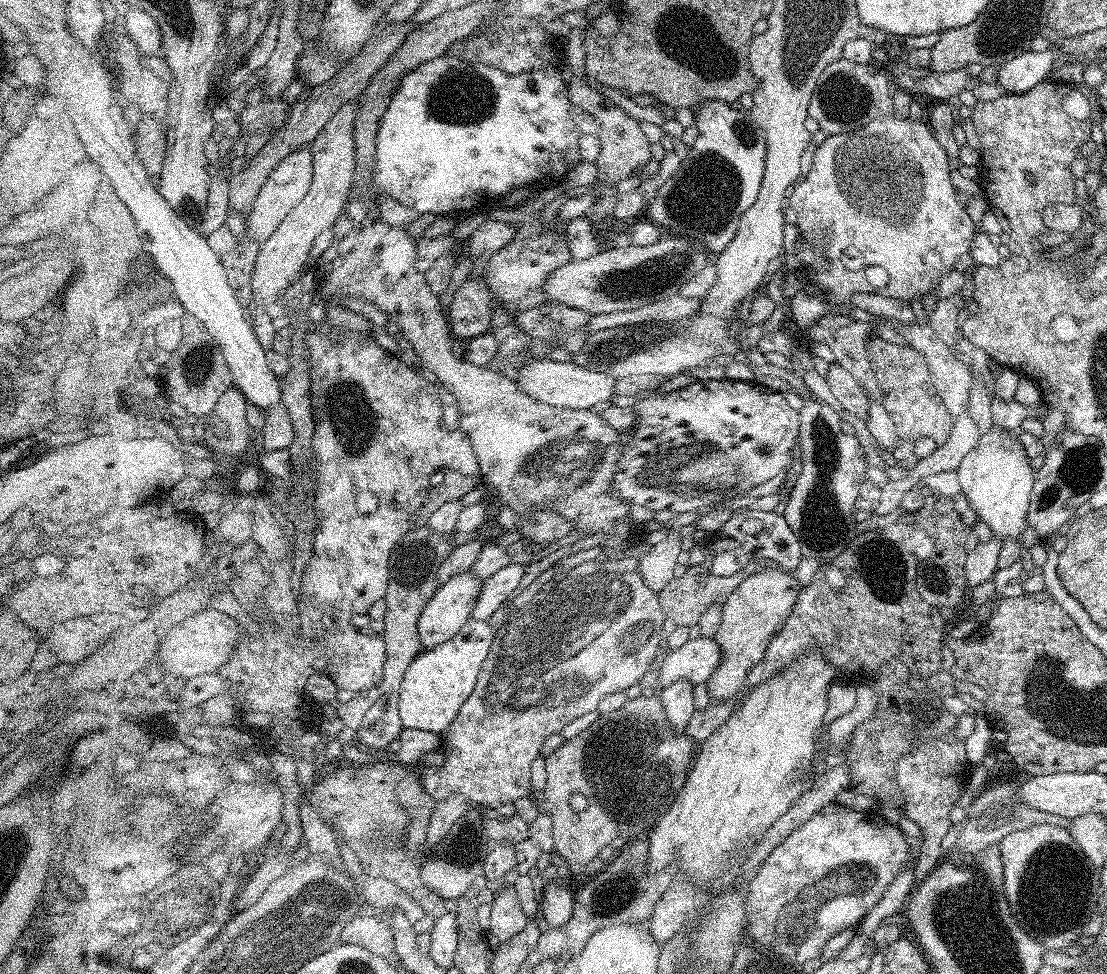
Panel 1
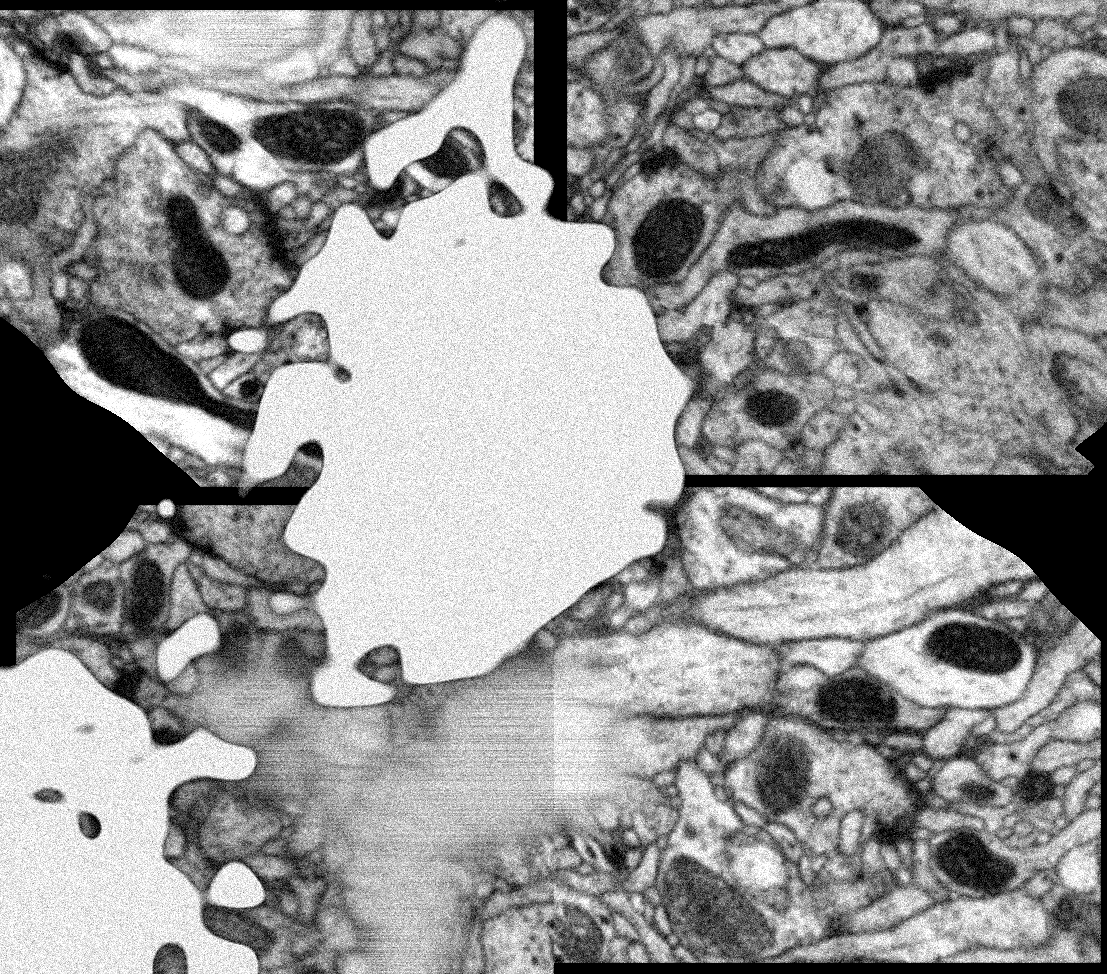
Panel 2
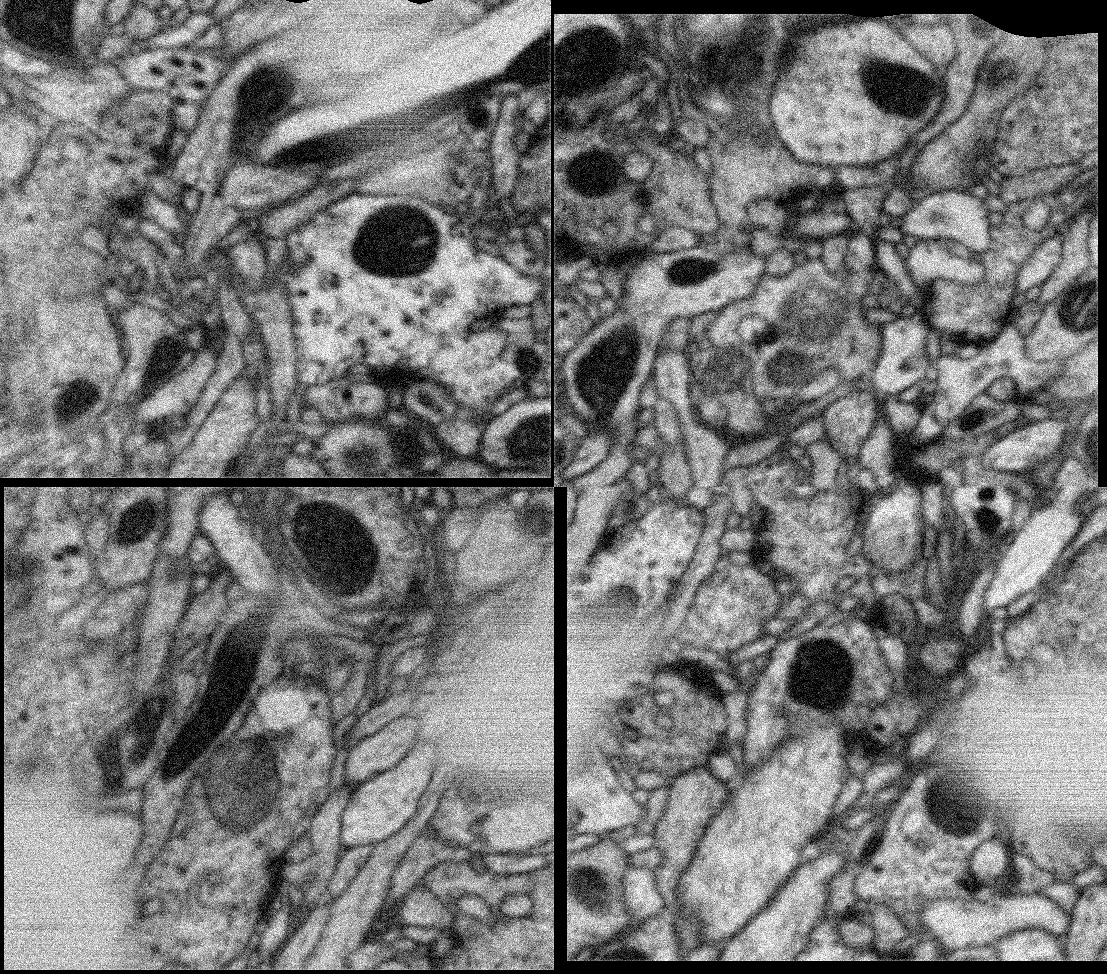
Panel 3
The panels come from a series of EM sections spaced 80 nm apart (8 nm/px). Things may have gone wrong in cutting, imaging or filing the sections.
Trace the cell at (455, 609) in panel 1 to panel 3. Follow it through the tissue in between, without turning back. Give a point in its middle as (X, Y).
(382, 751)

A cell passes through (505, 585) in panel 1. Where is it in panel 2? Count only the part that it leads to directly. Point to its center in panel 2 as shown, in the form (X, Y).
(738, 46)

